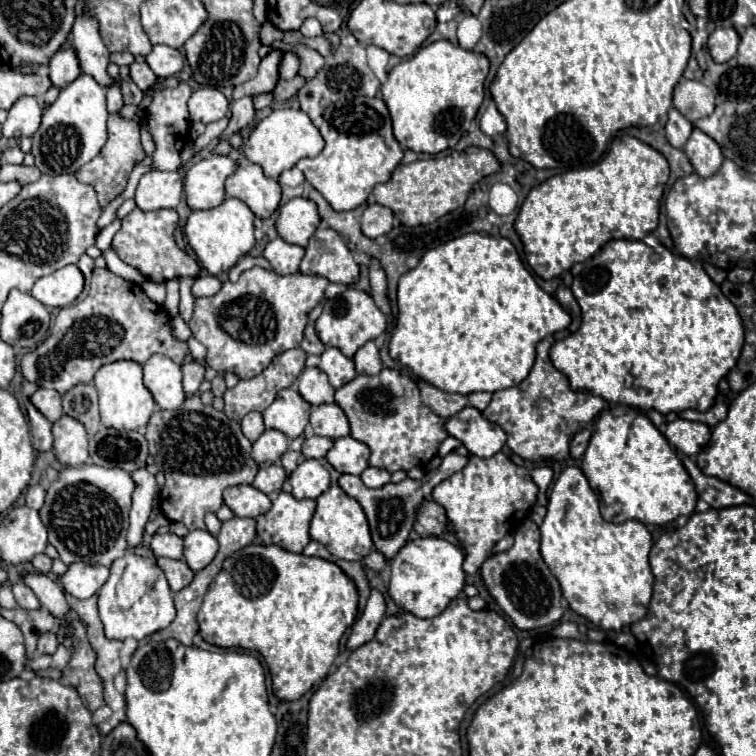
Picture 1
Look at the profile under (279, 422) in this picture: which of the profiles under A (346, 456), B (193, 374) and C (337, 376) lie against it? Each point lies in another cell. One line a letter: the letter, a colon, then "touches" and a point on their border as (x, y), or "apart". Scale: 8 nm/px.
A: apart
B: apart
C: apart

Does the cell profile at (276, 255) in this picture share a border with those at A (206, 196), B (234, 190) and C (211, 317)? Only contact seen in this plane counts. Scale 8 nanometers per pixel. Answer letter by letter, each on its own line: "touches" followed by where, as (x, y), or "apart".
A: apart
B: apart
C: touches (286, 274)

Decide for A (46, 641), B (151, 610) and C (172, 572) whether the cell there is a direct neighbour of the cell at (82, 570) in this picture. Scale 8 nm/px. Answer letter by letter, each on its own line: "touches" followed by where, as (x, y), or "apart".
A: apart
B: touches (105, 581)
C: apart

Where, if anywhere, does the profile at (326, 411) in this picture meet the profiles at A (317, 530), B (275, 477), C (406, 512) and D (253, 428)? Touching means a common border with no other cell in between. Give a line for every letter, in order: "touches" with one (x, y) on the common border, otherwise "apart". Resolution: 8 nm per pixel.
A: apart
B: apart
C: apart
D: apart

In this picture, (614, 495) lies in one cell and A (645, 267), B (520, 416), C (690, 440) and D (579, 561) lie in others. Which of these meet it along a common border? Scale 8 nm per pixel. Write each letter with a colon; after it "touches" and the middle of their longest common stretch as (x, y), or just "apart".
A: touches (628, 405)
B: touches (598, 415)
C: touches (670, 444)
D: touches (599, 504)

